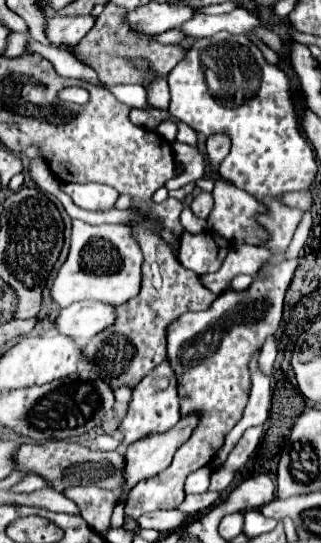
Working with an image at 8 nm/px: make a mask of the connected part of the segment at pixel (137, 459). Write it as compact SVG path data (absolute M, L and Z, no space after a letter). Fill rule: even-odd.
M191 412L185 418L181 418L175 428L161 432L161 434L149 434L143 440L137 440L127 448L127 454L125 454L127 486L123 488L121 502L125 500L127 490L135 486L135 482L153 478L155 474L163 472L171 464L175 450L183 442L187 442L187 438L197 428L197 424L199 424L199 414Z

